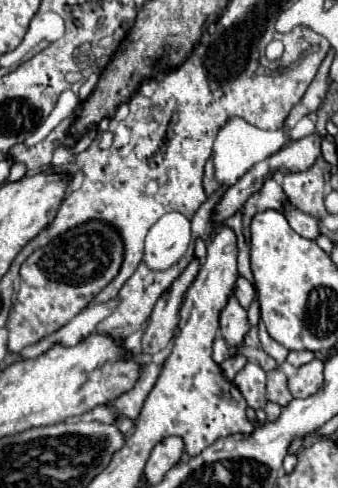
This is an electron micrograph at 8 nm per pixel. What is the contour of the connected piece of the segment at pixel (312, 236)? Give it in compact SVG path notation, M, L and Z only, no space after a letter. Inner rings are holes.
M287 208L285 212L285 218L289 222L289 226L303 238L309 238L309 240L317 240L321 236L321 230L319 230L319 218L315 216L309 216L297 208Z

